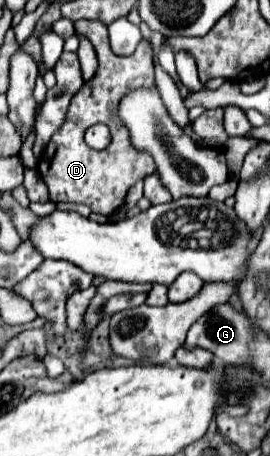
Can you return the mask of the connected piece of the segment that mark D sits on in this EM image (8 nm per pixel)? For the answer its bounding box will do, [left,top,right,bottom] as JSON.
[39,21,155,215]

